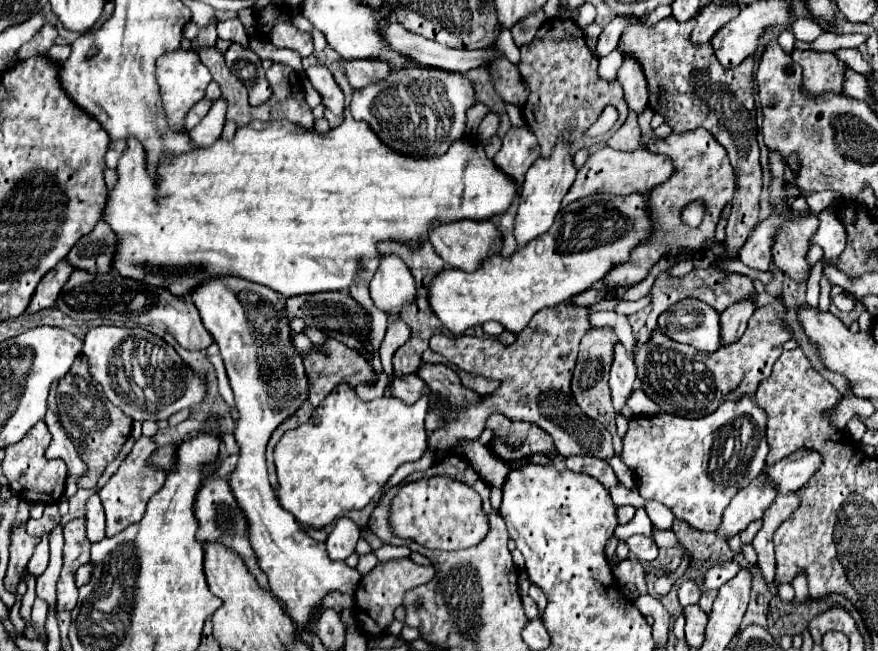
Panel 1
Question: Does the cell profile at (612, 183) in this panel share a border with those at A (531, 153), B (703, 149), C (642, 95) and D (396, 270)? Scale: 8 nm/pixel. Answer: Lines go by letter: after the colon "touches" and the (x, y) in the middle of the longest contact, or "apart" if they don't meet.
A: apart
B: touches (667, 158)
C: apart
D: apart

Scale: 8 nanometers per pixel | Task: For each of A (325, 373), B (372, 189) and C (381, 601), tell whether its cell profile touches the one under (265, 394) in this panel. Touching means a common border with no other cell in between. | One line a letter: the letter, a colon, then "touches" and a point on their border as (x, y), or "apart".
A: touches (307, 376)
B: touches (241, 278)
C: touches (358, 585)

